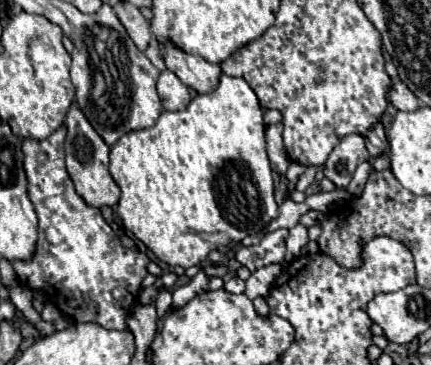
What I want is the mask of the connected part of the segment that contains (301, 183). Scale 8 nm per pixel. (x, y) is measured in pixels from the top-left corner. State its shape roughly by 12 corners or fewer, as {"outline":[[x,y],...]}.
{"outline":[[308,167],[300,175],[296,189],[306,191],[320,167]]}

